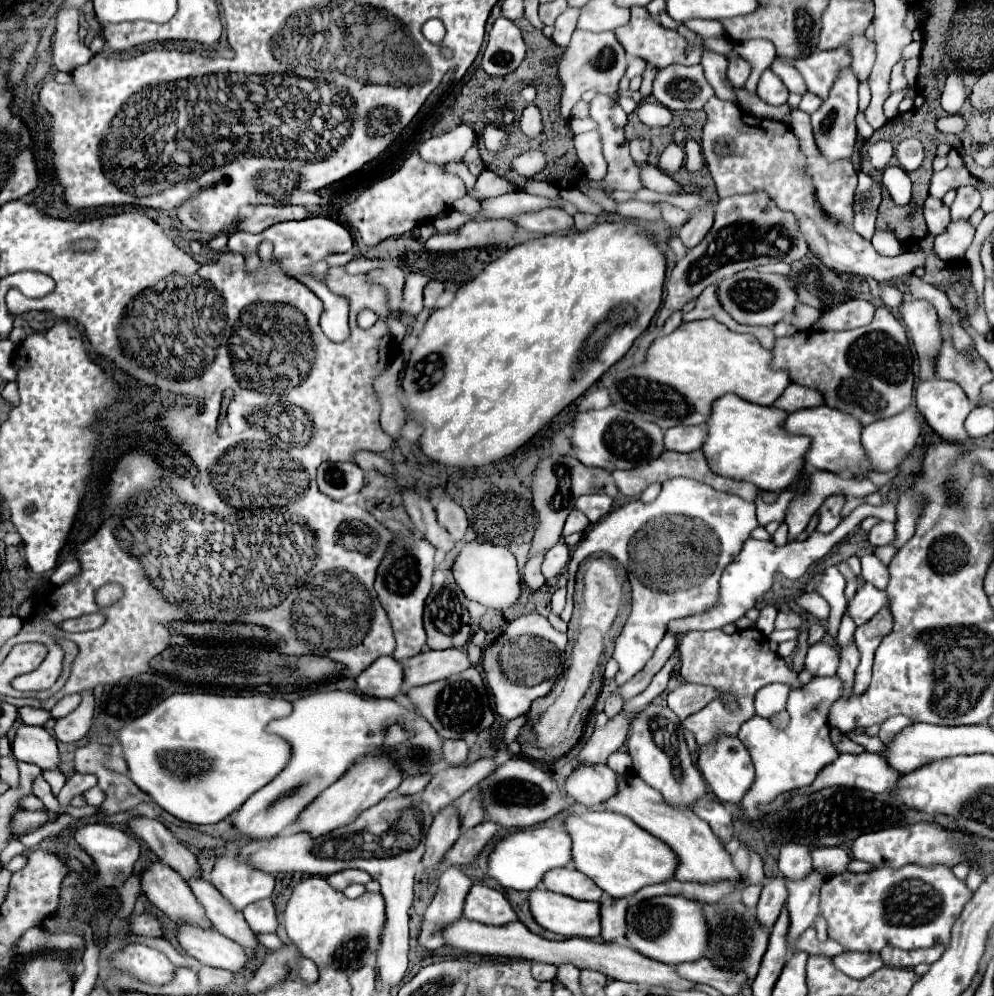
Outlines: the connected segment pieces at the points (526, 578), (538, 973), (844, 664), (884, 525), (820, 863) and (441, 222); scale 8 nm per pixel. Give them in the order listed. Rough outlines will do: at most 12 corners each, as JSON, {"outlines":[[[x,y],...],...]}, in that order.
{"outlines":[[[543,554],[523,568],[523,582],[533,592],[545,584],[541,574]],[[533,962],[531,970],[539,980],[555,980],[553,964]],[[855,642],[841,648],[837,674],[845,682],[843,696],[851,694],[851,682],[861,654]],[[877,522],[869,532],[873,546],[895,540],[893,522]],[[843,848],[815,850],[813,868],[831,875],[847,872],[851,858]],[[447,212],[435,218],[437,230],[453,230],[469,220],[459,212]]]}

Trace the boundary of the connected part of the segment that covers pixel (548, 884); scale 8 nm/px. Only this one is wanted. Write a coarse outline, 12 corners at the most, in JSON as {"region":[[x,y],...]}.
{"region":[[571,866],[549,870],[543,886],[575,900],[599,900],[603,890]]}

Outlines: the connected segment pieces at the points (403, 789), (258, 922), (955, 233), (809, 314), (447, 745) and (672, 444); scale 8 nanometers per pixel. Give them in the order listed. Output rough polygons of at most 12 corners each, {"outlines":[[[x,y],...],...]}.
{"outlines":[[[427,774],[409,776],[399,794],[419,794],[429,782]],[[271,900],[245,908],[245,920],[259,934],[277,932],[277,914]],[[969,220],[935,238],[941,260],[963,260],[975,236]],[[807,304],[795,308],[791,324],[799,330],[811,328],[821,310]],[[443,740],[443,760],[465,764],[465,740]],[[675,426],[665,432],[665,448],[699,450],[701,426]]]}

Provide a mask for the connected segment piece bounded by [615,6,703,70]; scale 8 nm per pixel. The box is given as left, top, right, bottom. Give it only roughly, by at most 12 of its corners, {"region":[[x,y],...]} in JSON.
{"region":[[631,8],[615,36],[657,70],[701,62],[703,48]]}

